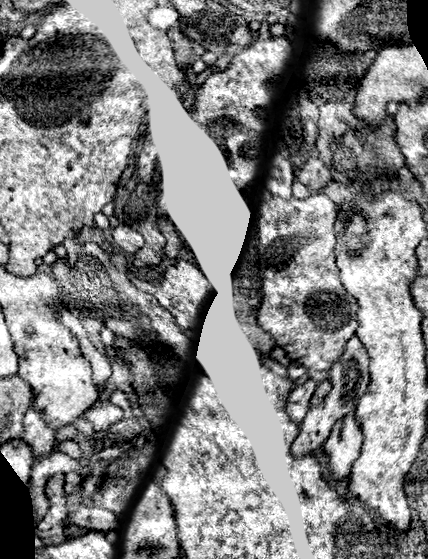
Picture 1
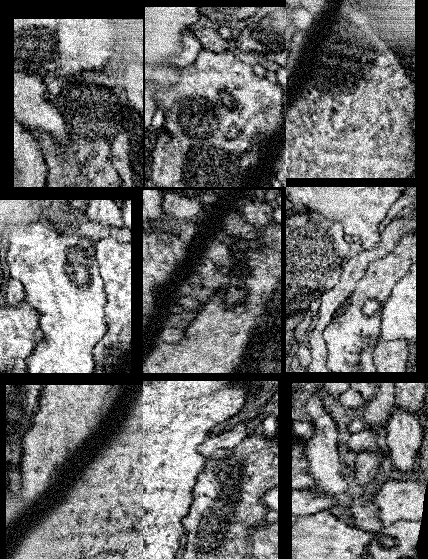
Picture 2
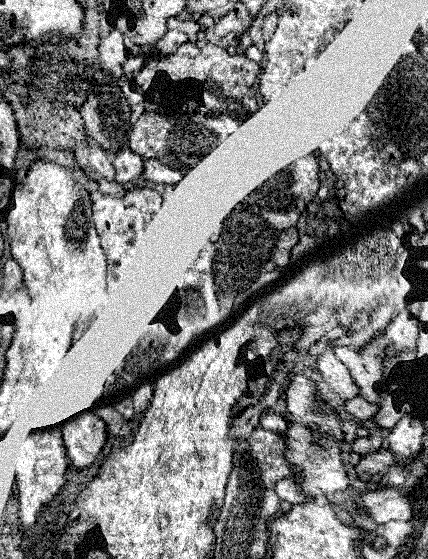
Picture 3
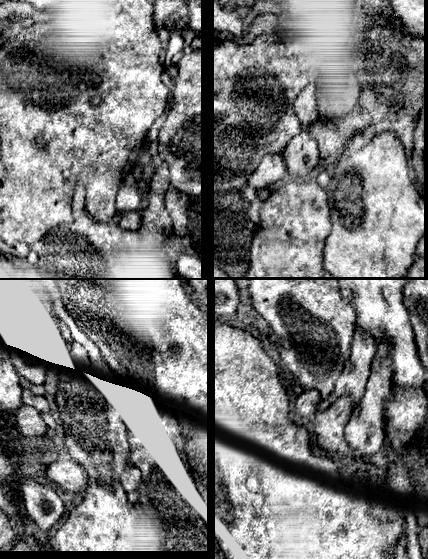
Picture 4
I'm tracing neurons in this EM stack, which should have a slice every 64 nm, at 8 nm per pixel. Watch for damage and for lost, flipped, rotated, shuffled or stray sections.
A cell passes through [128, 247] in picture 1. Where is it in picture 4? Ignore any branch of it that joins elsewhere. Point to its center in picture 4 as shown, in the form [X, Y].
[130, 221]

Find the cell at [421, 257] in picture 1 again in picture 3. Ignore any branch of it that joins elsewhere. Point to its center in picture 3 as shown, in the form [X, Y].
[12, 277]

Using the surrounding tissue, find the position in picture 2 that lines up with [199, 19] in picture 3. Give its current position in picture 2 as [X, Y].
[215, 31]

